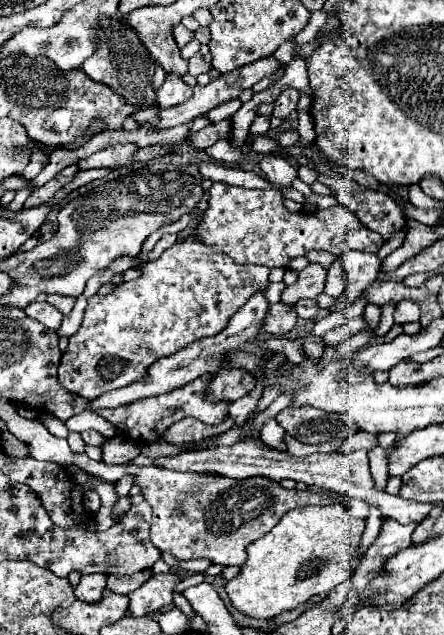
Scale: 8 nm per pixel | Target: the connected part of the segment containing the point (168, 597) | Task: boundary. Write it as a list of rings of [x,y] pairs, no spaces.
[[[159,574],[151,576],[147,584],[143,584],[139,590],[129,592],[129,612],[131,616],[139,618],[149,612],[157,612],[163,606],[173,602],[173,588],[177,584],[177,574]]]

